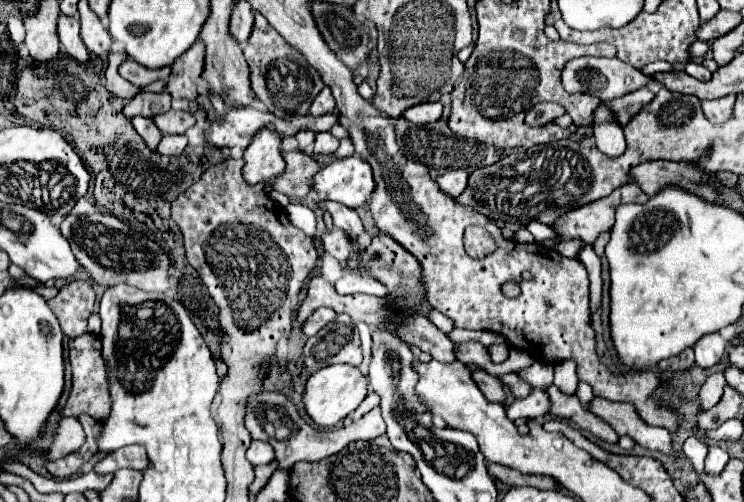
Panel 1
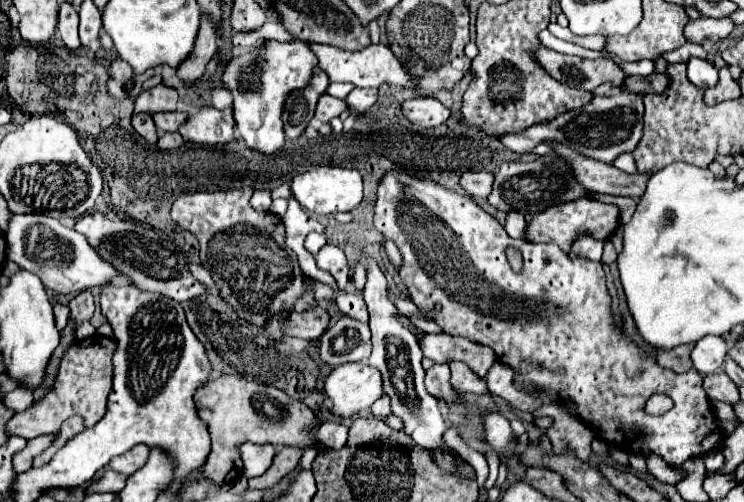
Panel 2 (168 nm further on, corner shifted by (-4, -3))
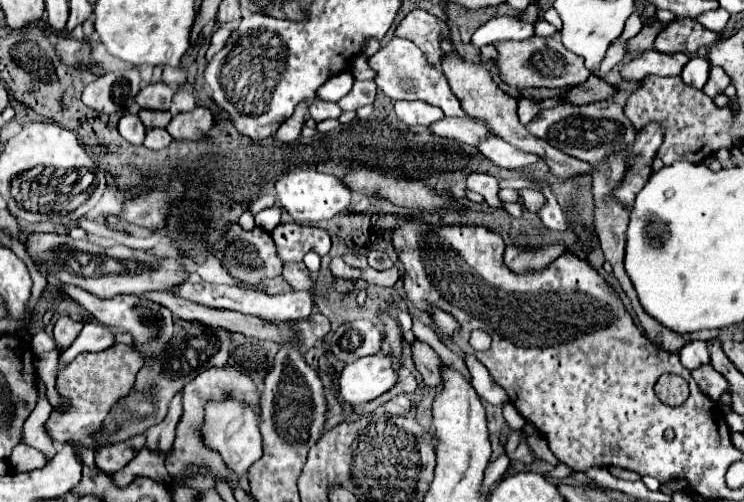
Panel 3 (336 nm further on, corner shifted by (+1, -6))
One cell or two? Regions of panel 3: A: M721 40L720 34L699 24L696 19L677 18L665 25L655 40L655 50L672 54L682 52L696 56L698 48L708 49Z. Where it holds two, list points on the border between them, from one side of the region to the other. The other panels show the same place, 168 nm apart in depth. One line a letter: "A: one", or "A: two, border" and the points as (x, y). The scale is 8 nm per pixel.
A: one

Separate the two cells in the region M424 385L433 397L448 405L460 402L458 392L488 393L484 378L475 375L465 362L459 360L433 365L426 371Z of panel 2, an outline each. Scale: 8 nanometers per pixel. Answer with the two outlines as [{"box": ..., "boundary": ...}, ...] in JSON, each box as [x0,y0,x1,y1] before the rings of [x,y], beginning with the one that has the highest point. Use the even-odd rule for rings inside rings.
[{"box":[448,360,488,393],"boundary":[[[450,360],[448,367],[450,367],[450,383],[456,393],[488,393],[484,378],[475,375],[465,362]]]},{"box":[424,364,458,404],"boundary":[[[435,364],[426,371],[424,385],[427,391],[444,403],[458,404],[458,394],[453,390],[450,383],[450,367],[448,364]]]}]

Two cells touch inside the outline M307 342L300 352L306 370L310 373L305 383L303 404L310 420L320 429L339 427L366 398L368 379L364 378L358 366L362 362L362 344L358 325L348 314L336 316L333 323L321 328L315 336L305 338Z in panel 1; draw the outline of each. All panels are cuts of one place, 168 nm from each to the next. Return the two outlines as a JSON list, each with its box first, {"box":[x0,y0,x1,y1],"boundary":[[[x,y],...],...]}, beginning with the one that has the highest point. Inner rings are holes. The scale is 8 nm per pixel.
[{"box":[300,314,361,373],"boundary":[[[339,314],[333,323],[327,324],[315,336],[305,338],[304,341],[307,344],[300,355],[309,373],[334,364],[349,364],[349,367],[361,365],[360,332],[348,314]]]},{"box":[303,364,368,429],"boundary":[[[334,364],[310,373],[305,383],[303,404],[310,420],[320,429],[339,427],[353,411],[363,402],[368,393],[368,379],[364,378],[358,367],[349,367],[349,364]]]}]

